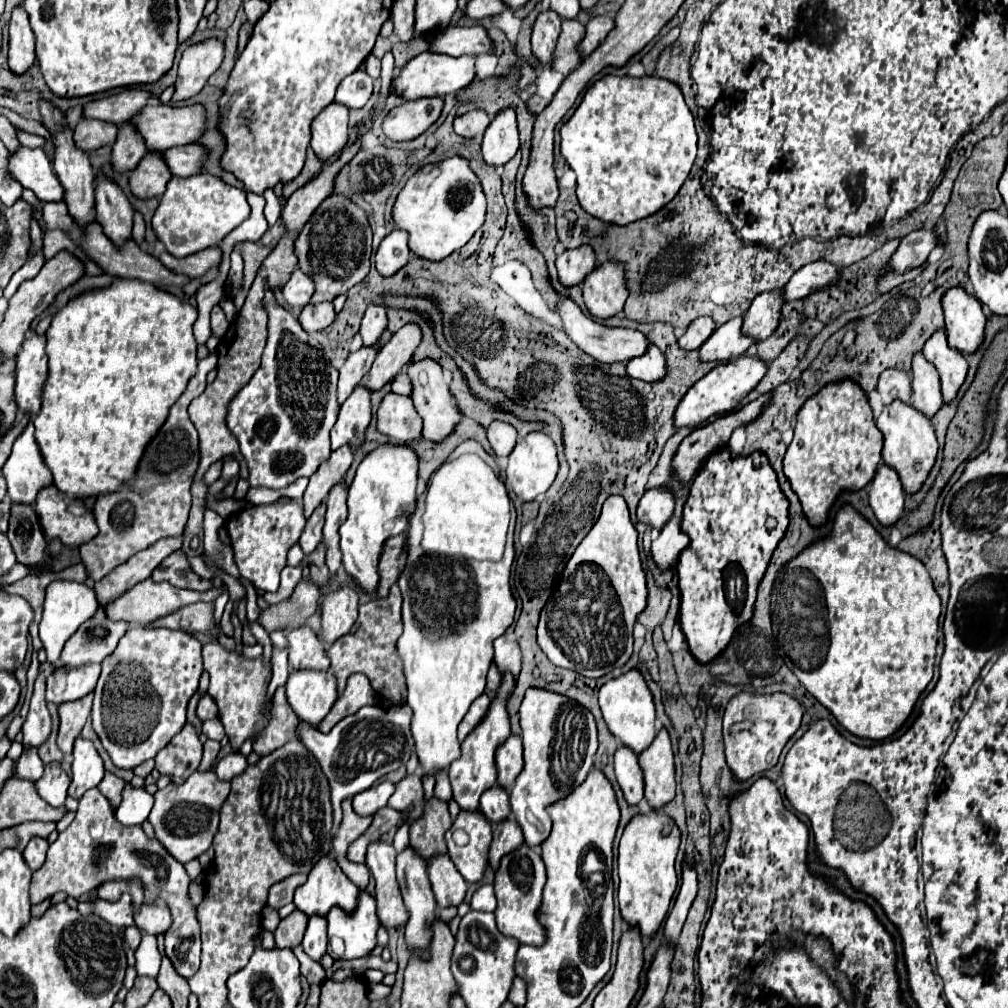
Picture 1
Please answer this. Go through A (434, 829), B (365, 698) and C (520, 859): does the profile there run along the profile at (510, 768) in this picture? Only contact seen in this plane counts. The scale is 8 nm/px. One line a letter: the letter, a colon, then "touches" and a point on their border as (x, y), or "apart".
A: apart
B: apart
C: apart

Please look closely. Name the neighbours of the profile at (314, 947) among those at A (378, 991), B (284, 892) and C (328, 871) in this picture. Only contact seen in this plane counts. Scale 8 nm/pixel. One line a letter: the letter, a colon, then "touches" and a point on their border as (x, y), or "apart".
A: apart
B: apart
C: touches (318, 914)

